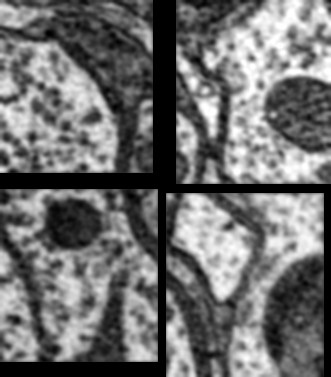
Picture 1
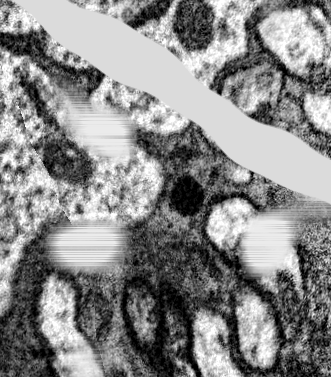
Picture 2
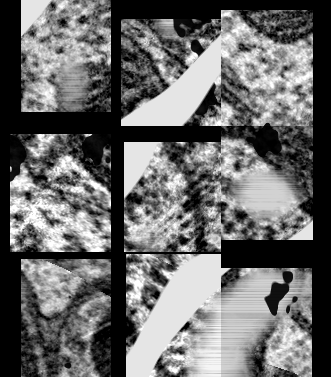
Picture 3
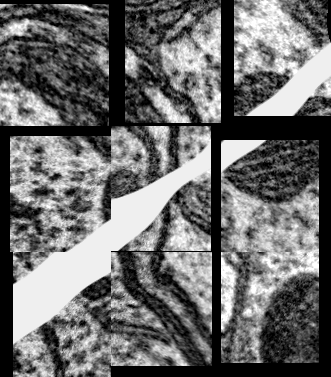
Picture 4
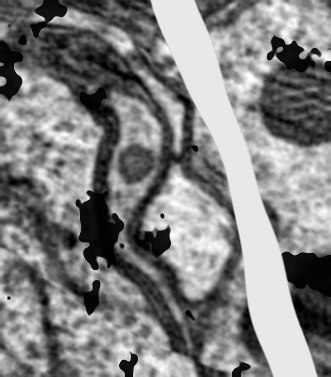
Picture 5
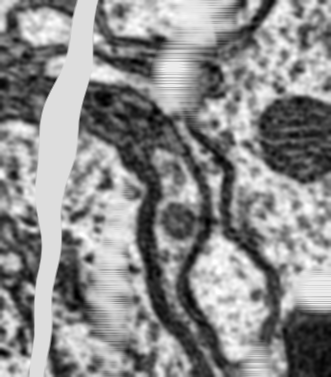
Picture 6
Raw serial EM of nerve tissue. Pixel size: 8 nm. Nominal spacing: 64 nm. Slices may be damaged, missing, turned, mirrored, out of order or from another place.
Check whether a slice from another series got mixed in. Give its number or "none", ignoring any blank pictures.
2

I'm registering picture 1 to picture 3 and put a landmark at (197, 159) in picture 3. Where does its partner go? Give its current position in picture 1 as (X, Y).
(35, 244)

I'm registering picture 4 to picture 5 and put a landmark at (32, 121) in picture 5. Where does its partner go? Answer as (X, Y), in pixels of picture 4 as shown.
(38, 157)

